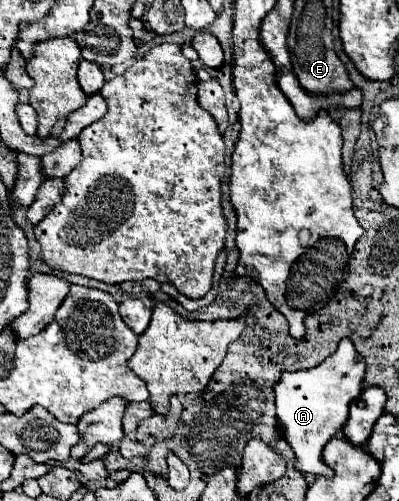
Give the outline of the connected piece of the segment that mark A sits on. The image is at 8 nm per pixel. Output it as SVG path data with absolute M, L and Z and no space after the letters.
M344 338L338 344L338 350L328 356L322 364L298 370L284 372L280 382L274 386L276 392L276 420L284 434L284 440L292 446L296 456L296 470L300 474L324 476L332 478L334 470L330 470L322 462L322 450L332 440L332 436L346 424L348 406L360 396L364 390L364 370L366 364L362 356L354 350L354 344Z

